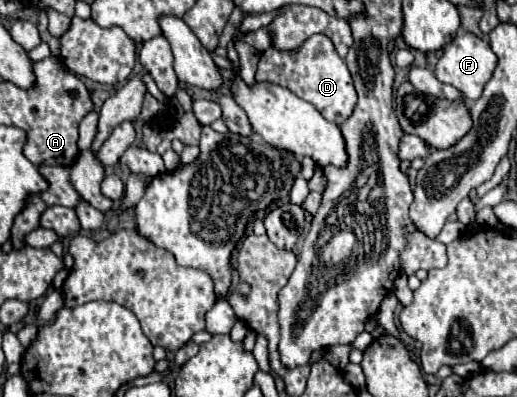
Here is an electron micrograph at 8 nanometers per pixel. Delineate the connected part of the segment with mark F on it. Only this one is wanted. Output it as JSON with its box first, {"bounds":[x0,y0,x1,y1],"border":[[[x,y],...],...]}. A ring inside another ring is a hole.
{"bounds":[435,33,499,101],"border":[[[459,33],[447,47],[445,47],[445,53],[441,55],[439,63],[437,63],[437,69],[435,69],[435,75],[441,83],[447,83],[447,85],[453,85],[457,87],[465,99],[469,101],[477,101],[481,95],[483,95],[483,85],[491,79],[491,73],[495,71],[499,61],[495,61],[495,53],[491,51],[489,43],[475,37],[473,33]]]}

